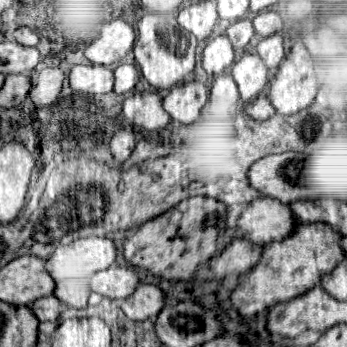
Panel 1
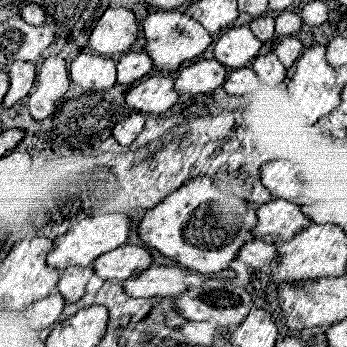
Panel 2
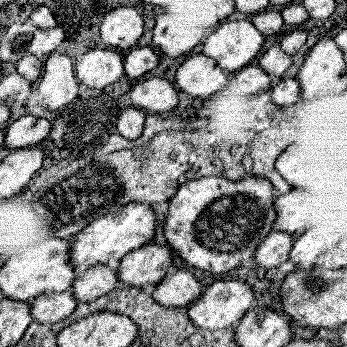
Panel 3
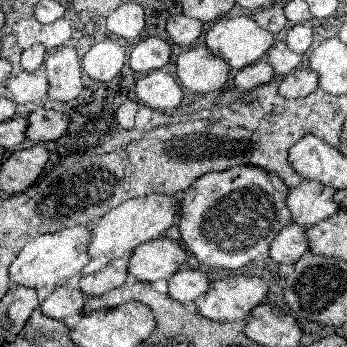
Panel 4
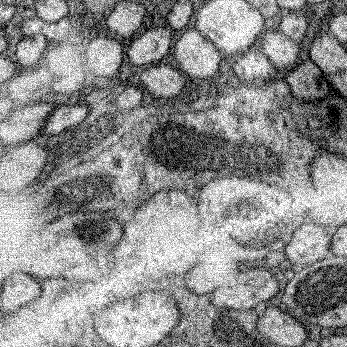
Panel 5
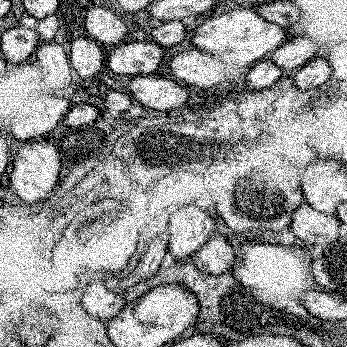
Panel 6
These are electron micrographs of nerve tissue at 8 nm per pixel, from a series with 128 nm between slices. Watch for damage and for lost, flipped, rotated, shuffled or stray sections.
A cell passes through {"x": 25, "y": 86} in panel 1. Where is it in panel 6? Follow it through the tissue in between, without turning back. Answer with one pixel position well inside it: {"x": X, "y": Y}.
{"x": 18, "y": 44}

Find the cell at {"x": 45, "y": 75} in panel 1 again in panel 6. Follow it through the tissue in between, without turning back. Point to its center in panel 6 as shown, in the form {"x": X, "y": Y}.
{"x": 54, "y": 61}

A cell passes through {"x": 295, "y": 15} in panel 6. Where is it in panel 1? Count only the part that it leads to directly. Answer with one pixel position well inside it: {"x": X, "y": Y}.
{"x": 240, "y": 33}

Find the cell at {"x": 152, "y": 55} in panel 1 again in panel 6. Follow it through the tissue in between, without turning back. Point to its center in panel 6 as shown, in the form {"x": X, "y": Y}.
{"x": 169, "y": 35}

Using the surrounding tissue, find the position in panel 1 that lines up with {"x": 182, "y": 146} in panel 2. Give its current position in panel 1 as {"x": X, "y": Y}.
{"x": 177, "y": 162}

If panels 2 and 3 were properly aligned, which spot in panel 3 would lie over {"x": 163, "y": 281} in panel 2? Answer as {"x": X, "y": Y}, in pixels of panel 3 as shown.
{"x": 172, "y": 291}

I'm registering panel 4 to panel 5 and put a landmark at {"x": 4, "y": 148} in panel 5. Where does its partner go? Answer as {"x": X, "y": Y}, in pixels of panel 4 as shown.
{"x": 16, "y": 146}

